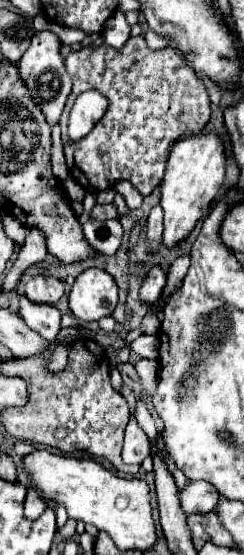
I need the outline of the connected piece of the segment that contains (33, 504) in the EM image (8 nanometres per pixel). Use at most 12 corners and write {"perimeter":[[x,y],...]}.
{"perimeter":[[29,487],[25,499],[25,515],[37,519],[47,501],[37,495],[37,489]]}

